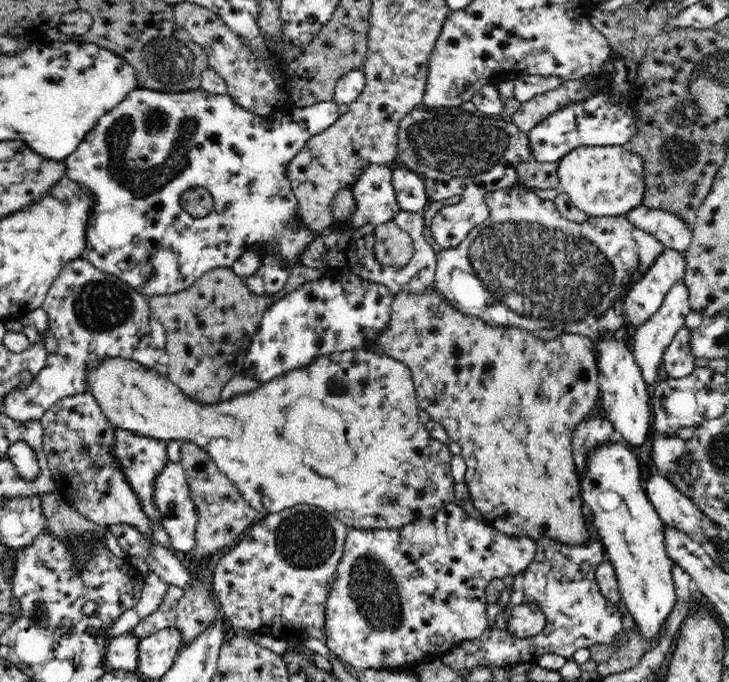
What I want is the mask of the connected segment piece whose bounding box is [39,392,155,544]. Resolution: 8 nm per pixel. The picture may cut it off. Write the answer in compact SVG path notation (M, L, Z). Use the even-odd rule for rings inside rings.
M85 392L54 403L41 415L39 422L43 429L41 449L53 474L56 492L94 525L106 528L130 525L139 530L149 544L155 542L152 521L143 511L139 496L128 482L123 467L116 461L116 429L106 421L92 395Z

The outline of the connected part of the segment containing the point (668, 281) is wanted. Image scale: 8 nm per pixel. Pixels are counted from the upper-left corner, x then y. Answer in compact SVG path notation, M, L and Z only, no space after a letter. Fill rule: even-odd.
M664 249L644 276L625 294L628 322L637 329L654 314L676 281L684 280L685 253Z

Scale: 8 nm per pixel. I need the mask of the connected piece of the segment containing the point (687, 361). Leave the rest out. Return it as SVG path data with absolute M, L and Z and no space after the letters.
M686 326L680 328L663 350L662 368L668 378L685 378L694 372L696 368L696 357L689 349L690 329Z

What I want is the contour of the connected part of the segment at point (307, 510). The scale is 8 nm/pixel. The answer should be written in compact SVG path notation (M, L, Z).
M298 505L274 514L267 513L264 520L247 530L242 540L213 564L212 590L220 599L225 618L235 630L245 629L276 640L290 642L312 638L326 642L326 605L349 529L332 513L316 506Z

